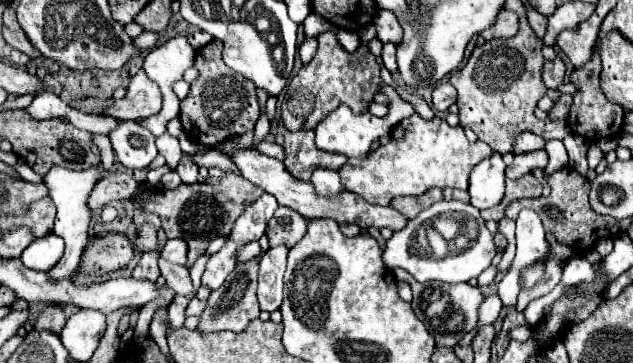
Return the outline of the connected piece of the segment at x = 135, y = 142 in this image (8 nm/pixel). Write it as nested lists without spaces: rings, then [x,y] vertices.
[[[121,121],[117,129],[109,131],[109,139],[119,163],[127,169],[147,169],[157,157],[155,135],[137,121]]]

